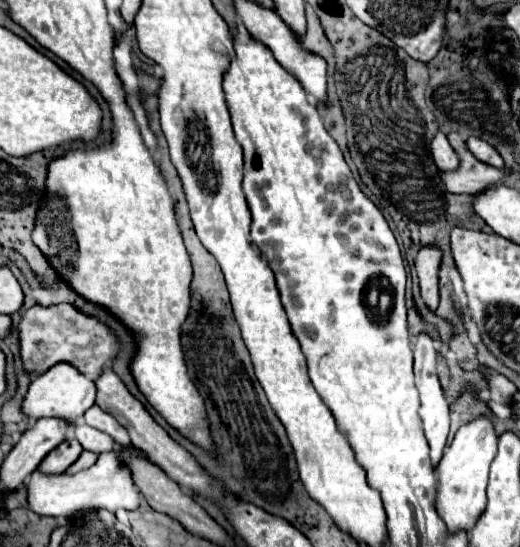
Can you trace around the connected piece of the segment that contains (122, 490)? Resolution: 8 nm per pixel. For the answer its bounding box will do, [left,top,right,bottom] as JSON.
[28,450,142,518]

